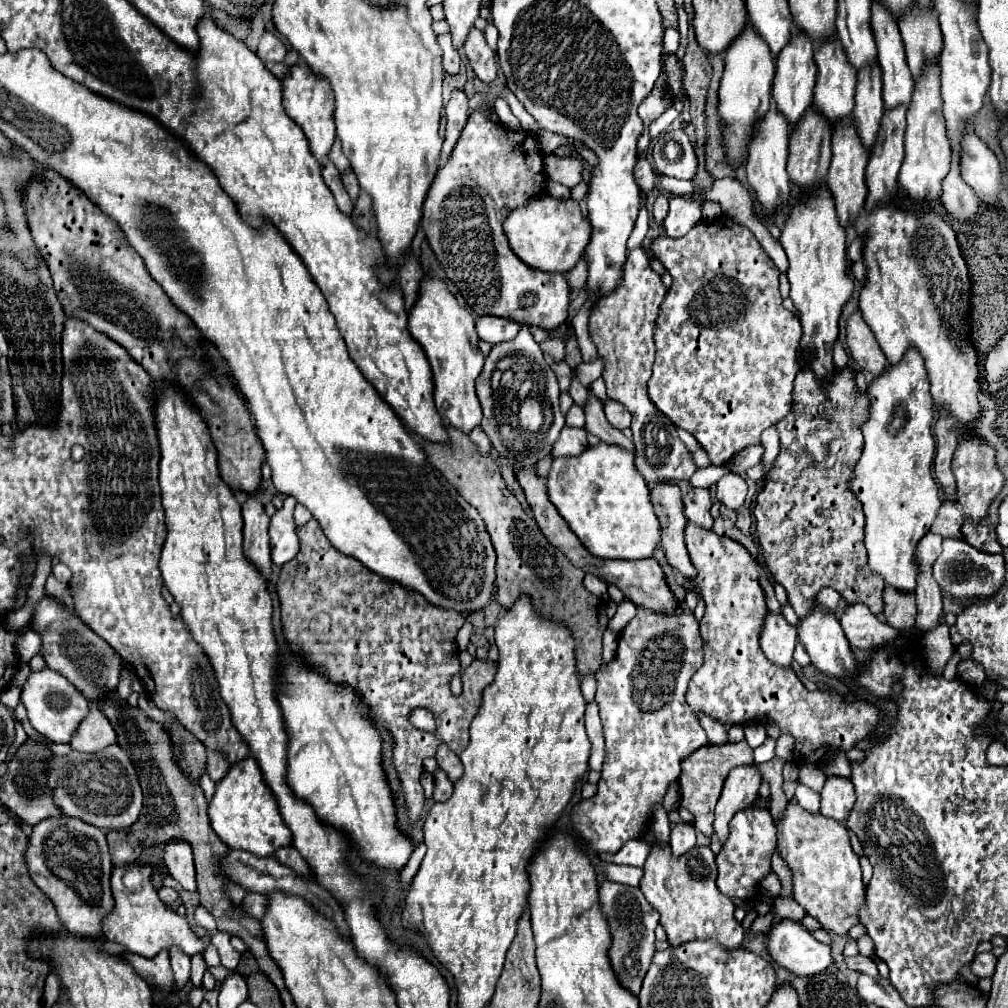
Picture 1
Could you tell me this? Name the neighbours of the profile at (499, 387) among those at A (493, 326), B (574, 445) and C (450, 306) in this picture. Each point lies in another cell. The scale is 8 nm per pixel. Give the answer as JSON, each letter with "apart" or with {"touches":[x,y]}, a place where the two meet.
{"A":{"touches":[516,334]},"B":{"touches":[556,439]},"C":{"touches":[476,392]}}

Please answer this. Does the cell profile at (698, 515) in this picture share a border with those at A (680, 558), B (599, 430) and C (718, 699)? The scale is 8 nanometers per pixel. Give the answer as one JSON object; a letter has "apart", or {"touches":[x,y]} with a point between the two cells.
{"A":{"touches":[683,509]},"B":"apart","C":{"touches":[700,525]}}

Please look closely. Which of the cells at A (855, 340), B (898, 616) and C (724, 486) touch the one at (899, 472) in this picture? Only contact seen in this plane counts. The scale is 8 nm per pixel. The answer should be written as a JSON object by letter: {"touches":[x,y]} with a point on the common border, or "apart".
{"A":{"touches":[882,370]},"B":{"touches":[899,589]},"C":"apart"}

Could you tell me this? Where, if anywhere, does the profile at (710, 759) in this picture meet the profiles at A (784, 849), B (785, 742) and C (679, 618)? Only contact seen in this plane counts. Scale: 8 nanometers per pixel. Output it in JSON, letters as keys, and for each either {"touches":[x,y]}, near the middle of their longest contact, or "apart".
{"A":"apart","B":"apart","C":{"touches":[687,755]}}

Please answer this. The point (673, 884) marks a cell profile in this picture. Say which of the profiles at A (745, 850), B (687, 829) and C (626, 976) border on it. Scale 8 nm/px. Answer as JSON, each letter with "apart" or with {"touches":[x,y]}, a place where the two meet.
{"A":{"touches":[715,880]},"B":{"touches":[679,855]},"C":{"touches":[650,905]}}

